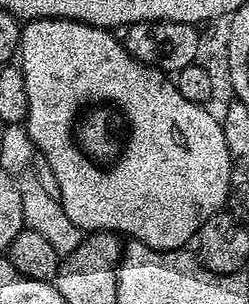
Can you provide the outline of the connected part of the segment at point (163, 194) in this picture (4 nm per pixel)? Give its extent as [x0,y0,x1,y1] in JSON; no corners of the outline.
[18,18,232,252]

